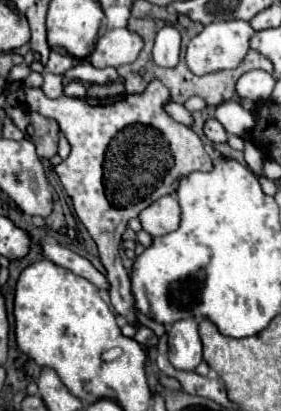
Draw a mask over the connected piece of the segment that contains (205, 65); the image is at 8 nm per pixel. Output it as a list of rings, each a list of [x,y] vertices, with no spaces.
[[[246,21],[210,23],[202,29],[202,33],[192,37],[192,41],[188,43],[186,65],[194,75],[208,75],[208,73],[216,73],[222,69],[236,69],[250,49],[252,35],[254,35],[254,29]]]

